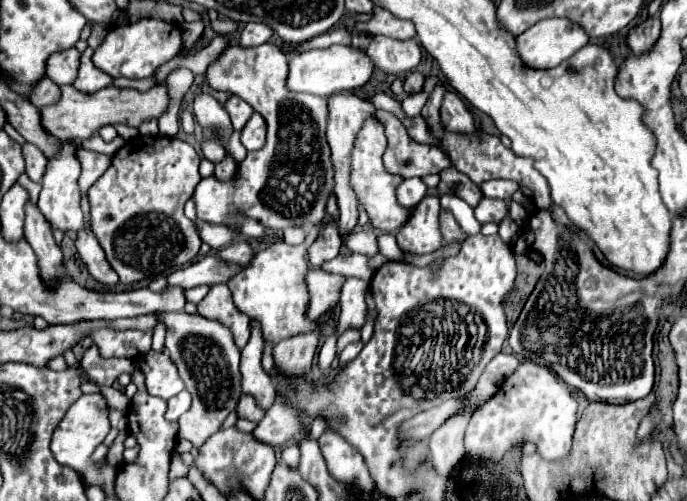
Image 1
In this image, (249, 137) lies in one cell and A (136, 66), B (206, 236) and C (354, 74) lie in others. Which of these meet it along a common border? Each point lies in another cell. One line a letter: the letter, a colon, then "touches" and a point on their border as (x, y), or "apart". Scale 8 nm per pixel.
A: apart
B: apart
C: apart

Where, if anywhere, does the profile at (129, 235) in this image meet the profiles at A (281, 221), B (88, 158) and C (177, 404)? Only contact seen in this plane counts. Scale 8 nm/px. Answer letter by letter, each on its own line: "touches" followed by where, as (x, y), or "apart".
A: touches (195, 187)
B: touches (99, 176)
C: apart

